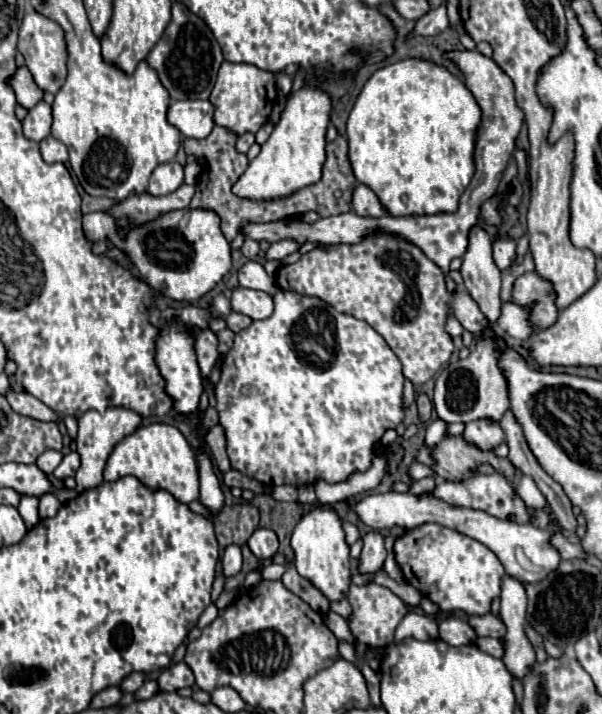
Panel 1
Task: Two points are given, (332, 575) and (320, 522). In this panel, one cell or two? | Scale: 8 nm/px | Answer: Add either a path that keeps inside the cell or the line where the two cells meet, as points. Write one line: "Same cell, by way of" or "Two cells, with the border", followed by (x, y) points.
Same cell, by way of (334, 570)

